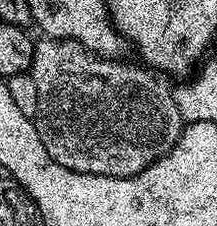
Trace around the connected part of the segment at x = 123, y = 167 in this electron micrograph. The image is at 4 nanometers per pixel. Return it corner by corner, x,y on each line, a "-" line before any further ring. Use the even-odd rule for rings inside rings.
43,38
36,43
30,74
33,82
37,82
37,127
45,150
56,164
81,174
136,176
154,160
161,159
179,140
185,121
172,89
167,89
154,71
138,63
123,62
119,58
96,56
74,42

